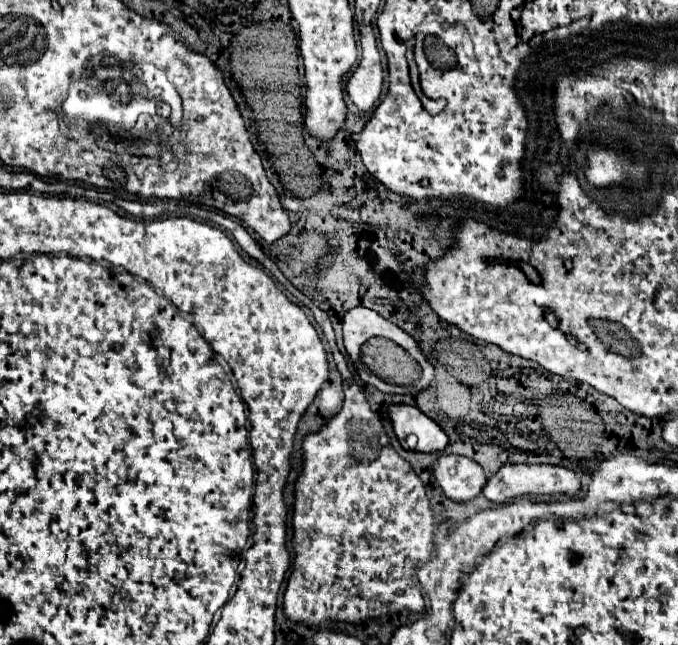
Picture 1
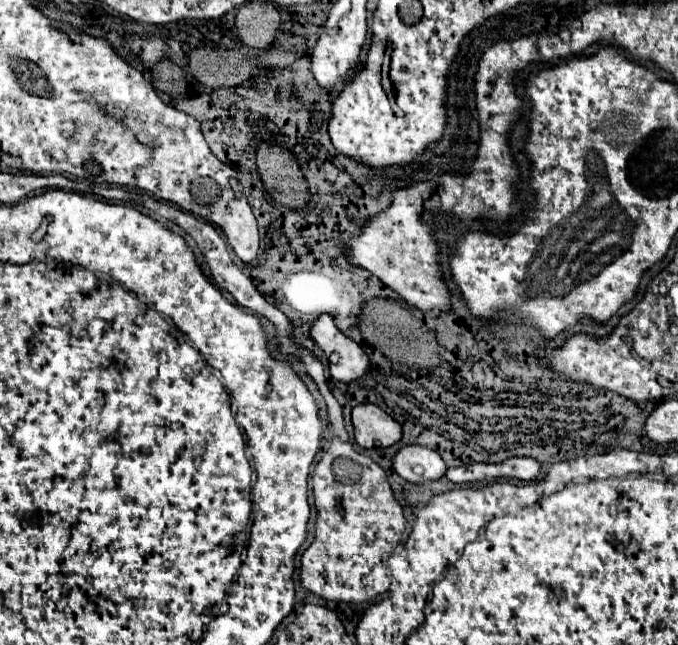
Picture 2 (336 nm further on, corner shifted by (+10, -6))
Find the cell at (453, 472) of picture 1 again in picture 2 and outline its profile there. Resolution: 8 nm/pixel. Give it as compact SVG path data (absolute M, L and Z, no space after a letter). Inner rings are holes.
M406 445L394 457L394 469L406 481L418 485L442 479L448 467L436 451L420 445Z

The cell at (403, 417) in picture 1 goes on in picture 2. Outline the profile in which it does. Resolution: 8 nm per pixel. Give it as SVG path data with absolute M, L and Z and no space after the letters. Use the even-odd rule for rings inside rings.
M364 403L352 409L352 423L356 443L360 447L374 447L374 443L382 447L390 447L402 439L402 427L396 419L392 419L386 411L372 403Z

